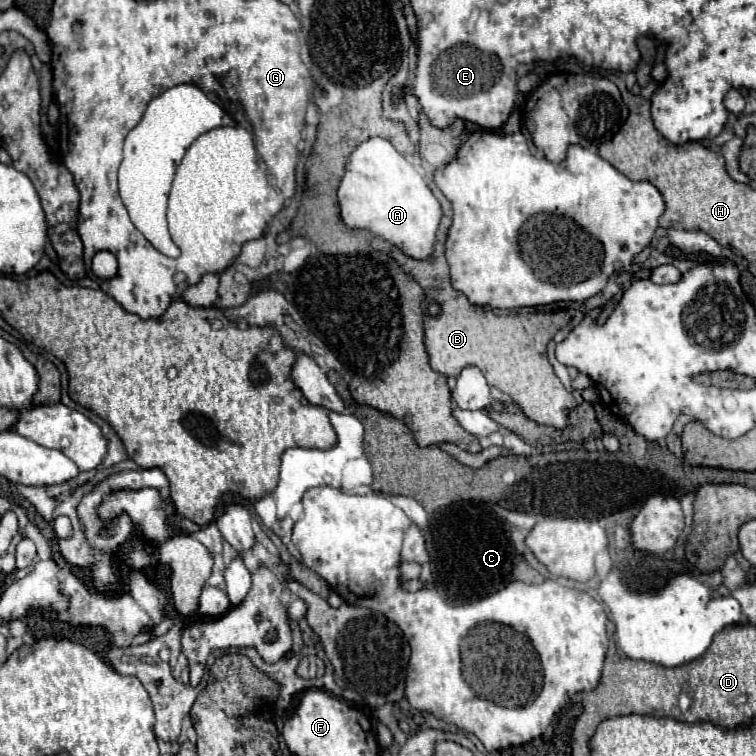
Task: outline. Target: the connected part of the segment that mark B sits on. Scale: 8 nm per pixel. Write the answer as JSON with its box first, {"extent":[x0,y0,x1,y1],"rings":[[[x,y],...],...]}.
{"extent":[390,112,578,428],"rings":[[[422,112],[418,114],[418,126],[420,126],[420,136],[422,136],[420,152],[422,152],[422,162],[426,170],[426,182],[442,204],[438,240],[434,246],[434,254],[426,260],[414,260],[402,254],[402,250],[398,248],[392,248],[390,256],[402,266],[404,272],[408,272],[422,286],[426,294],[426,300],[422,302],[422,316],[424,316],[424,332],[426,332],[424,344],[430,356],[430,366],[444,376],[458,376],[462,372],[462,366],[478,366],[482,374],[486,374],[486,382],[490,382],[490,386],[502,390],[504,394],[512,396],[512,400],[522,408],[522,412],[530,420],[552,426],[552,428],[566,428],[568,412],[576,408],[578,402],[556,378],[546,358],[546,344],[558,332],[558,322],[554,320],[554,314],[546,312],[546,314],[528,314],[528,316],[520,316],[520,314],[498,316],[482,306],[470,304],[462,292],[450,286],[448,264],[444,258],[444,238],[452,222],[452,210],[450,210],[450,202],[436,188],[432,174],[436,168],[448,162],[446,158],[448,152],[450,156],[454,156],[458,148],[456,142],[462,144],[468,132],[462,132],[460,124],[454,124],[446,130],[434,128],[432,122]]]}

